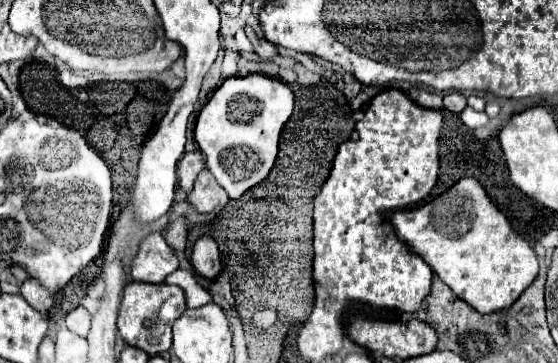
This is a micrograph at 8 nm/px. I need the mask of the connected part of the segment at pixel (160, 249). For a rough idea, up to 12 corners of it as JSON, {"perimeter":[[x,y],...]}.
{"perimeter":[[150,233],[132,261],[134,281],[162,283],[178,259]]}

